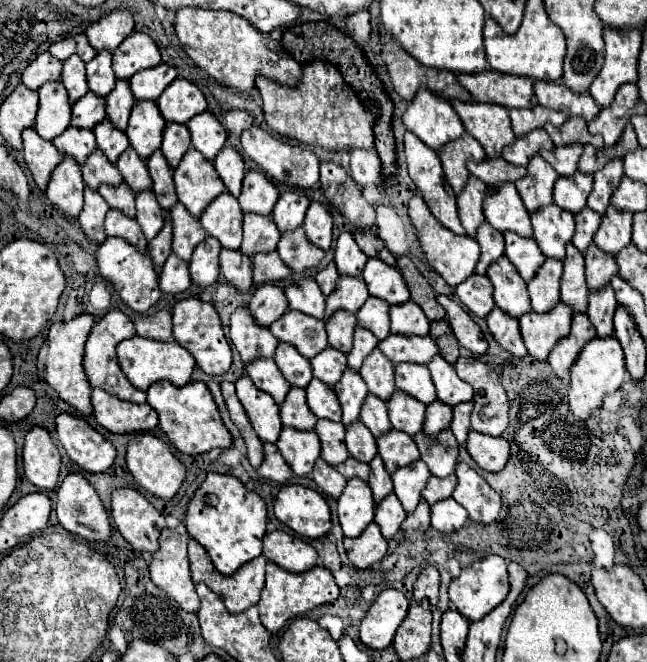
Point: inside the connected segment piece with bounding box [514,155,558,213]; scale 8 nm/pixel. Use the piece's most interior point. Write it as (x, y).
(536, 188)

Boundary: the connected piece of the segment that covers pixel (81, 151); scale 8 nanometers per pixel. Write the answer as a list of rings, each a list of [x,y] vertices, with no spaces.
[[[68,127],[52,143],[56,145],[56,149],[60,153],[64,153],[66,157],[76,159],[78,165],[82,165],[88,159],[88,155],[92,151],[96,151],[96,147],[98,147],[92,131],[88,131],[88,129],[76,129],[76,127]]]

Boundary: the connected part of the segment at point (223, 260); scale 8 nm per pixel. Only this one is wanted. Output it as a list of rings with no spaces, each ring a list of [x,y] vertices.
[[[220,251],[220,273],[238,293],[246,293],[252,287],[252,261],[240,251]]]

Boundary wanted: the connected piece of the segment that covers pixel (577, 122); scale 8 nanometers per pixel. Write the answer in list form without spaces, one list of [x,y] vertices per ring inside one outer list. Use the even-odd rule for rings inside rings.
[[[570,117],[562,127],[552,127],[552,125],[546,125],[544,127],[548,131],[548,135],[552,137],[554,145],[556,147],[566,147],[566,145],[572,145],[572,143],[580,143],[580,145],[592,145],[596,149],[602,149],[604,143],[600,139],[600,135],[590,135],[588,133],[588,127],[586,127],[586,121],[580,119],[580,117]]]

